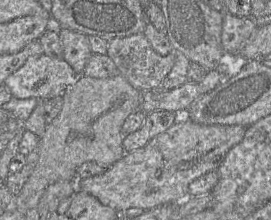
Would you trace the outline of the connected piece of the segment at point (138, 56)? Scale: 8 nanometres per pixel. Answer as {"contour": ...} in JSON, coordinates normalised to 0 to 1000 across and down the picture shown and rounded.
{"contour":[[[528,150],[399,186],[395,250],[487,395],[520,423],[594,400],[631,323],[646,241],[583,245]]]}

